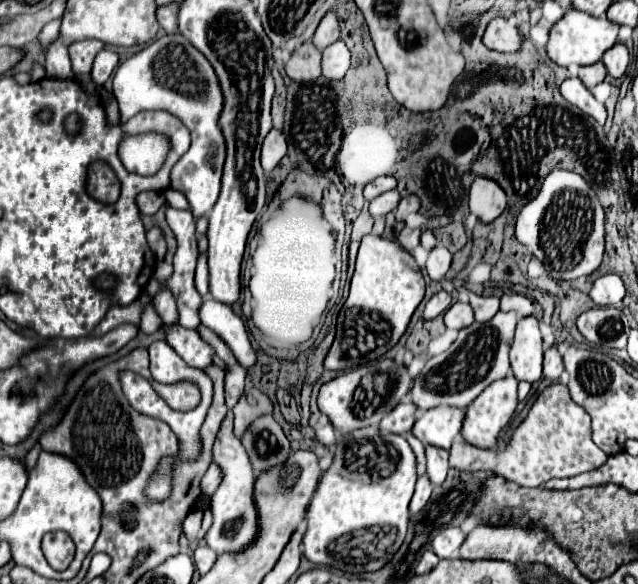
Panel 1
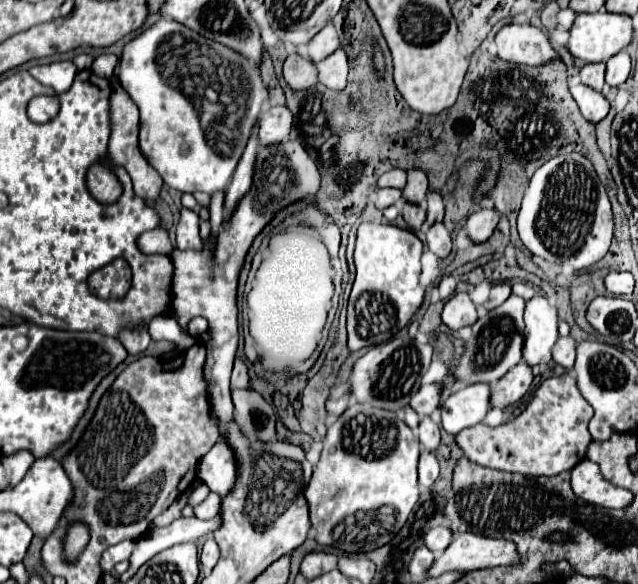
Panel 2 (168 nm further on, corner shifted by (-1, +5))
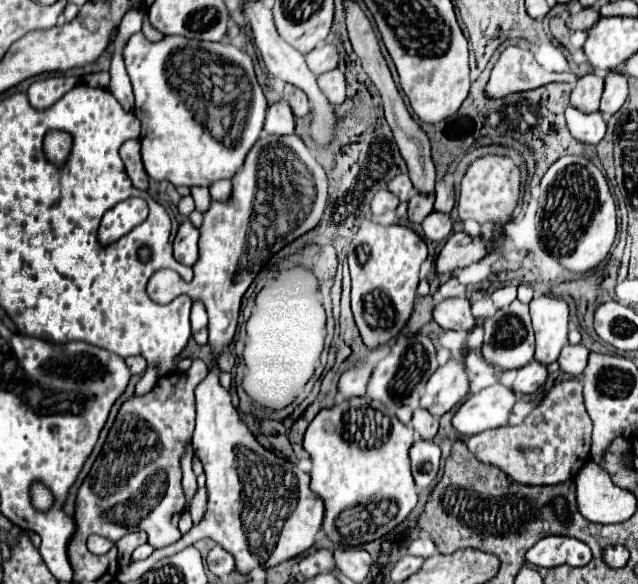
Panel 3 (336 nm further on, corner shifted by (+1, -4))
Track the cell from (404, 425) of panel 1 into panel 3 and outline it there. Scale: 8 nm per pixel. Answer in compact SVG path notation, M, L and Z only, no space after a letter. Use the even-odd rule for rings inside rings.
M459 354L435 370L425 386L425 394L421 396L419 406L433 416L441 416L457 402L461 402L467 392L469 380L465 374L465 360L463 354Z

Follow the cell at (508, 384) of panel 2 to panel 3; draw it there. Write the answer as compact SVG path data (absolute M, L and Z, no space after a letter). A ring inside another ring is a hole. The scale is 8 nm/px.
M533 360L527 366L523 366L521 370L517 370L517 378L515 378L511 390L517 396L525 396L525 394L535 392L545 380L547 380L547 368L541 366L537 360Z

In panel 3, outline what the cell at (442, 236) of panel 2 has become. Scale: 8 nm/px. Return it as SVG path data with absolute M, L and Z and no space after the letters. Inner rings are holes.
M431 212L421 226L423 226L425 238L435 242L435 244L443 242L451 234L451 218L449 218L449 214L435 214L435 212Z

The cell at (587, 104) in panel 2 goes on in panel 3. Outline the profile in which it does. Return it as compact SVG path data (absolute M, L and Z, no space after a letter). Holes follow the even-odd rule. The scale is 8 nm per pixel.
M569 106L567 112L565 112L565 118L567 118L567 126L569 126L571 134L573 134L579 142L597 146L599 140L605 136L607 124L605 124L601 112L585 114L585 112L581 112L581 110Z

